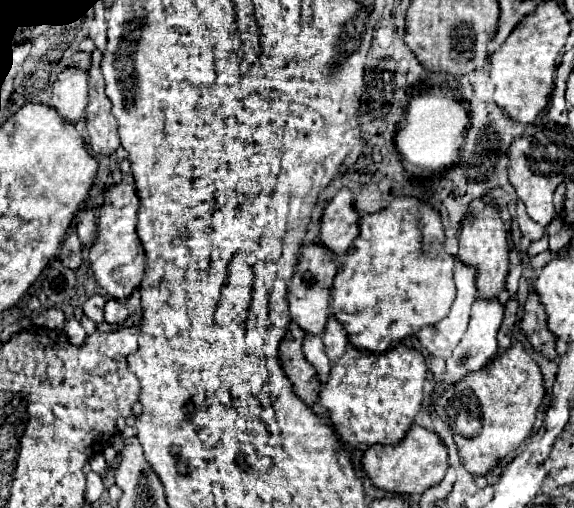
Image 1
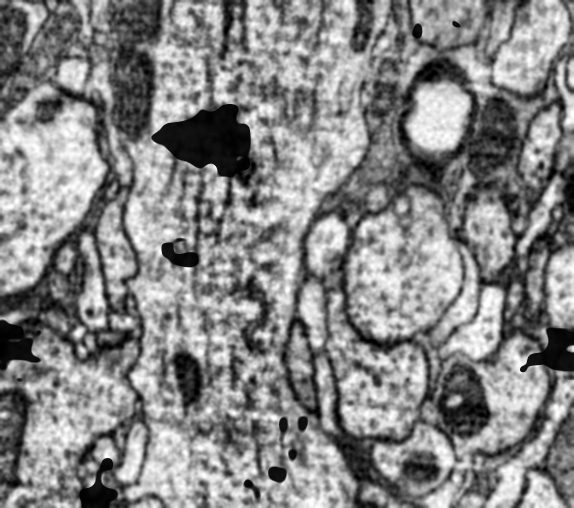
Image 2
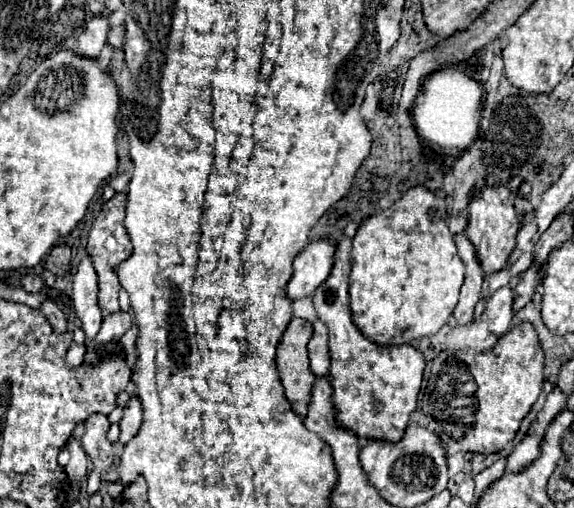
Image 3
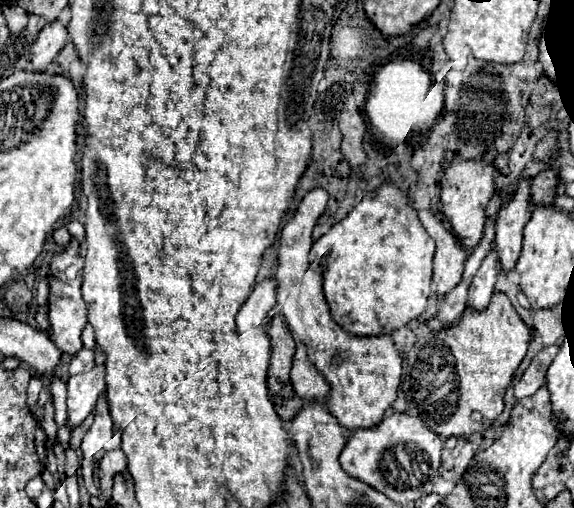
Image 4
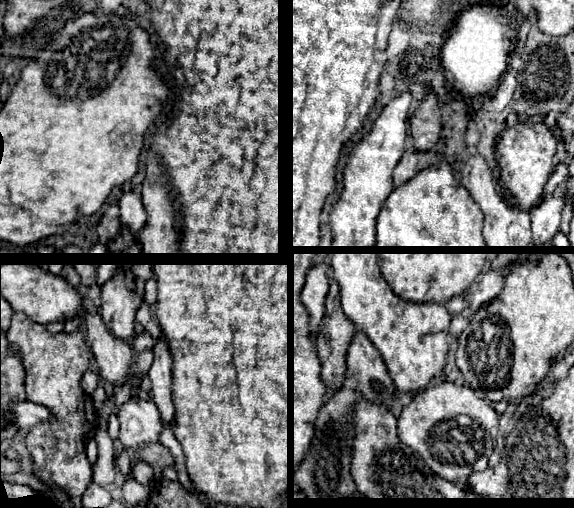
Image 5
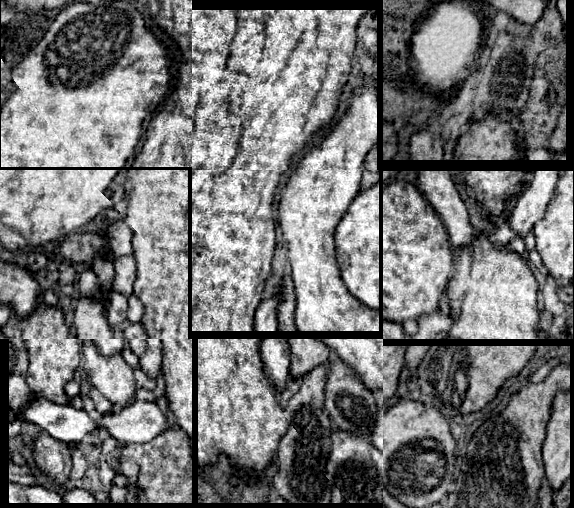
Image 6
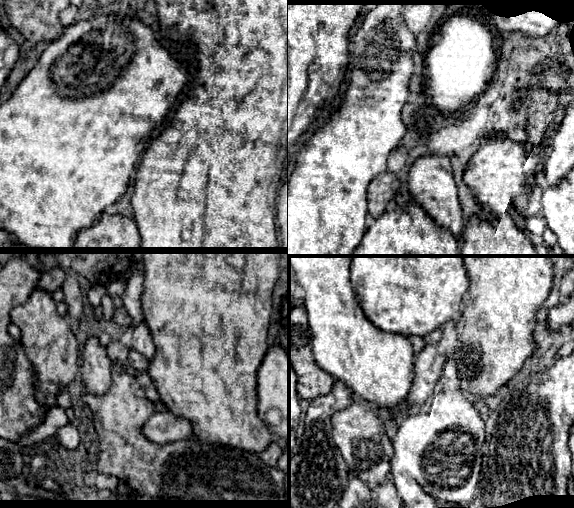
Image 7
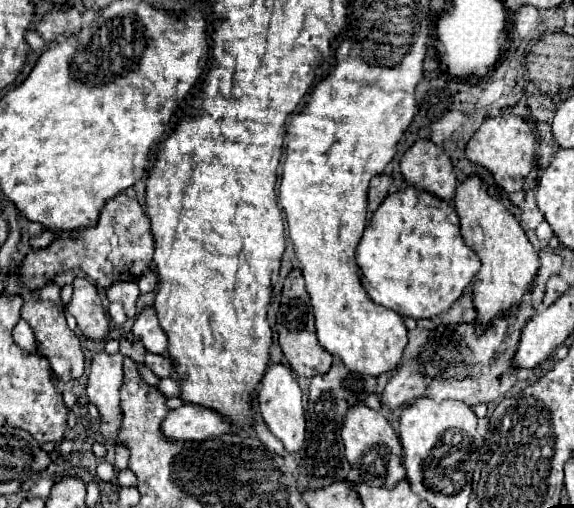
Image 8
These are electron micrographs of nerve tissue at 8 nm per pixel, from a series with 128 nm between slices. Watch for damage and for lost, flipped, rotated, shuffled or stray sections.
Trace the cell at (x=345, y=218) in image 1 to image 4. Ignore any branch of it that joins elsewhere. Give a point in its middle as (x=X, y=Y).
(x=264, y=297)

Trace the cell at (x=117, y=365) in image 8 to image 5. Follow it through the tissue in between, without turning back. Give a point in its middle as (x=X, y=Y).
(x=120, y=298)

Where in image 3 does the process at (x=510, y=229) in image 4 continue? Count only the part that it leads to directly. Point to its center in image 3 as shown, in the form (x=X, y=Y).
(x=523, y=295)

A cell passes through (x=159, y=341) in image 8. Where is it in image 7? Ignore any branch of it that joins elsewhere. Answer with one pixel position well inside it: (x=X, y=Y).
(x=142, y=338)

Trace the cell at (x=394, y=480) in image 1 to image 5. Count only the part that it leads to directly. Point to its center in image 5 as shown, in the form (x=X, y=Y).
(x=448, y=426)

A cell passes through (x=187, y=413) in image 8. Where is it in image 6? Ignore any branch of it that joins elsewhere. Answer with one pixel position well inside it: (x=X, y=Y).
(x=140, y=423)

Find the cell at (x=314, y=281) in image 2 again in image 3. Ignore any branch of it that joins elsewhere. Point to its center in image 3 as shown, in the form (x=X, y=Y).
(x=320, y=361)

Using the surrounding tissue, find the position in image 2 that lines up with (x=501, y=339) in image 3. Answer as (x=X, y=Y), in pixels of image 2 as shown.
(x=507, y=328)

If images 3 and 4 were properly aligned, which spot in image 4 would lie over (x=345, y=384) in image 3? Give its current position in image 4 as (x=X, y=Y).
(x=325, y=383)

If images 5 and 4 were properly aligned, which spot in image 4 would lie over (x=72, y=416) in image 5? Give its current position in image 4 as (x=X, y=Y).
(x=13, y=448)

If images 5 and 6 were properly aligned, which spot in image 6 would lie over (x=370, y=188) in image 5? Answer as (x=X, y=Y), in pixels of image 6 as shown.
(x=334, y=195)

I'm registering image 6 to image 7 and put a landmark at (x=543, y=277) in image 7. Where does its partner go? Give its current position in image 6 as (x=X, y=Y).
(x=525, y=283)

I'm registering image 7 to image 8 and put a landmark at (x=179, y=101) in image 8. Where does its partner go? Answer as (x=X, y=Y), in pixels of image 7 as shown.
(x=175, y=104)

